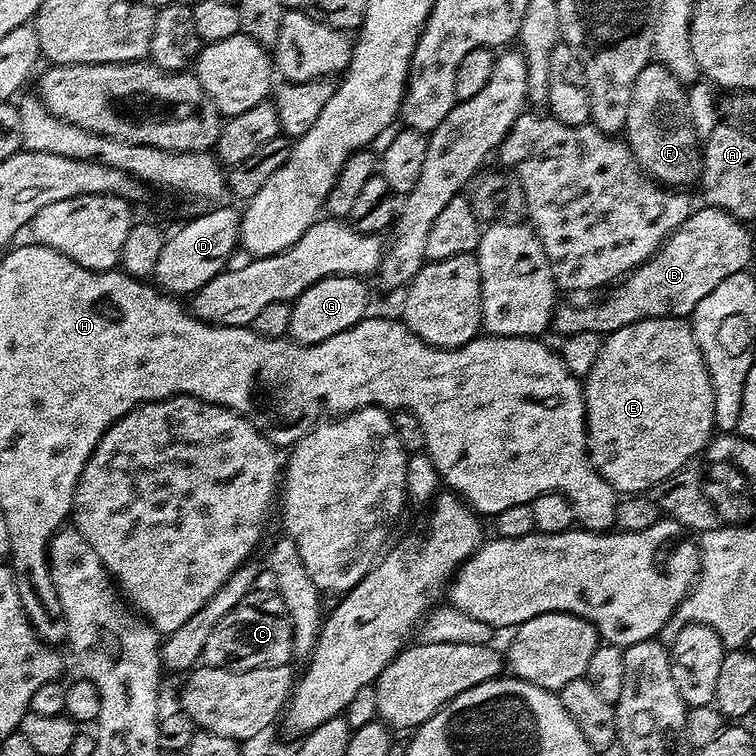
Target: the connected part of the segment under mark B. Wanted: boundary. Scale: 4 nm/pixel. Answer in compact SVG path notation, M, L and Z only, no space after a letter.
M697 207L649 260L638 265L615 286L609 287L599 297L601 300L597 304L584 304L581 308L557 307L554 328L560 331L561 337L579 332L607 334L622 330L622 326L630 326L639 320L667 316L691 317L698 302L702 302L710 290L726 282L730 274L738 274L749 267L748 263L752 260L752 236L748 228L745 221L736 219L729 212L723 212L721 208Z

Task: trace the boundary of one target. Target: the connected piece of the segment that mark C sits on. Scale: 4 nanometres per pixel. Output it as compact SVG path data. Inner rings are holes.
M250 594L218 626L214 634L206 638L202 657L203 663L210 668L225 668L231 672L245 672L266 666L282 666L293 659L292 623L286 606L279 596Z

